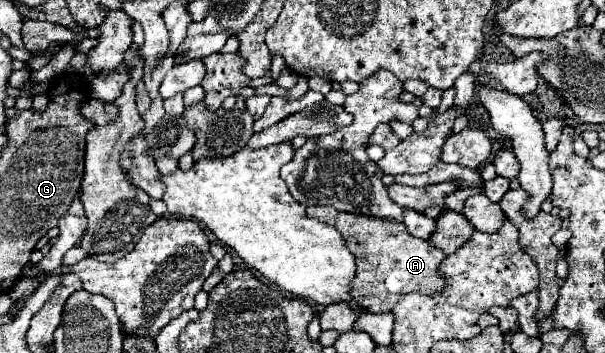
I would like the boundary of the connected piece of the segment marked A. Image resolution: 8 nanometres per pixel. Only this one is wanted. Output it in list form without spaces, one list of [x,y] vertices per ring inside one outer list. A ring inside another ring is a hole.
[[[307,207],[307,215],[335,227],[347,241],[349,251],[357,257],[357,277],[353,293],[363,309],[371,313],[387,313],[391,311],[391,305],[405,293],[435,293],[443,289],[445,281],[443,277],[439,277],[437,267],[445,259],[445,255],[439,253],[439,249],[435,249],[431,243],[409,235],[403,223],[343,213],[335,207]]]

